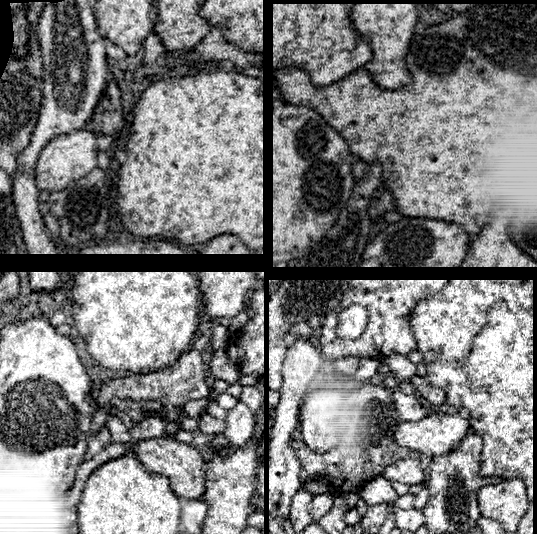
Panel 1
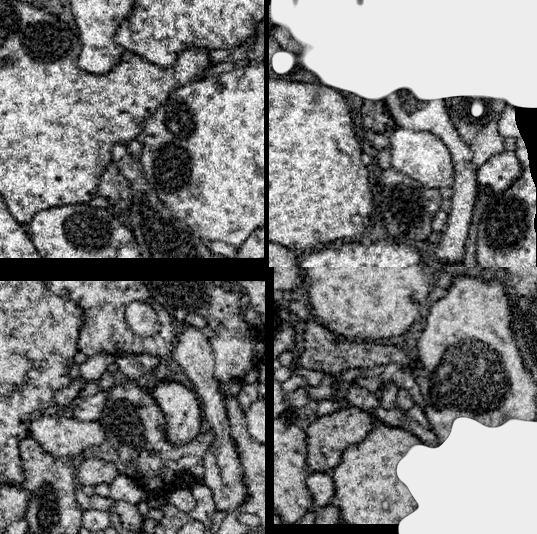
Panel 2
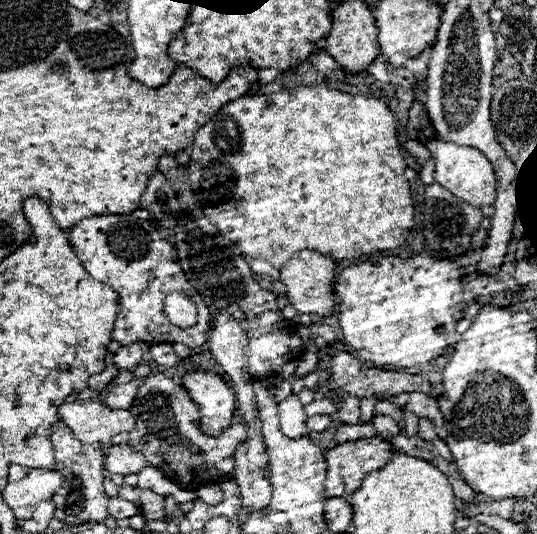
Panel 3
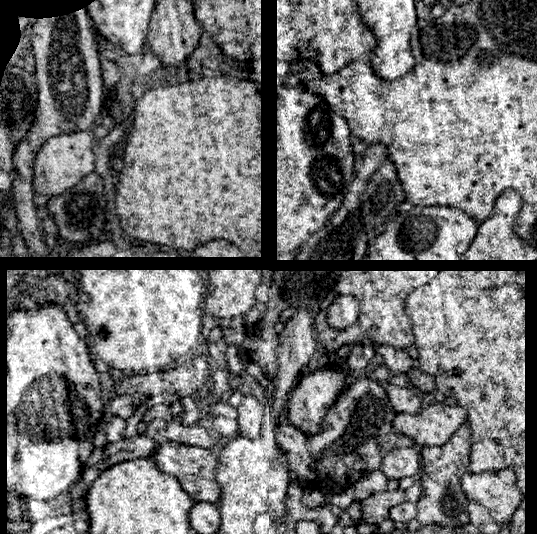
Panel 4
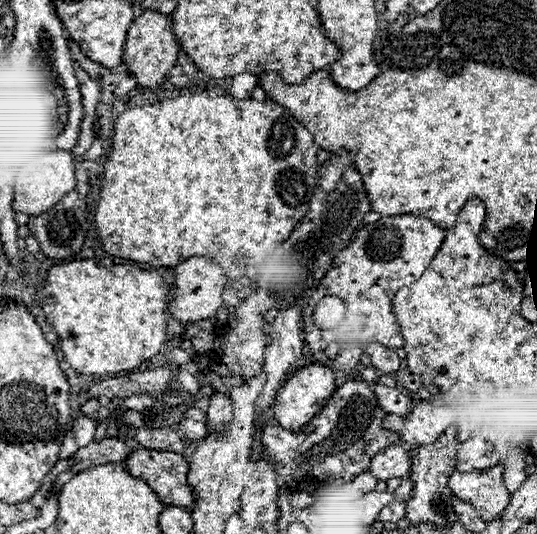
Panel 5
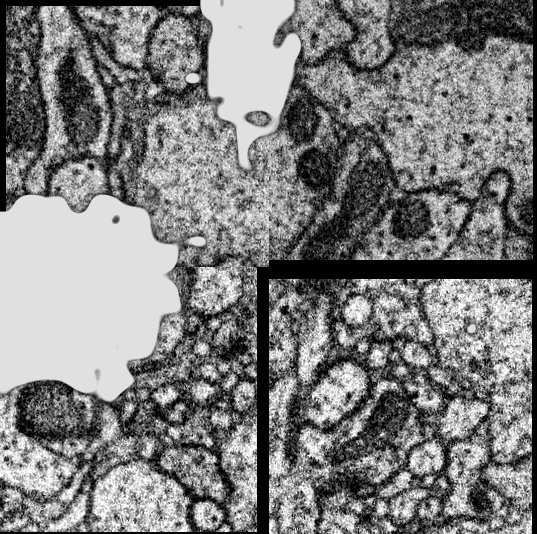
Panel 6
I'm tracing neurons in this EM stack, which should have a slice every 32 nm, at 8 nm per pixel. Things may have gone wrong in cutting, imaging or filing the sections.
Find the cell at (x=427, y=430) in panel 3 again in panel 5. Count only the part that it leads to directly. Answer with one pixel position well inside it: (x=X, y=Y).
(x=84, y=427)

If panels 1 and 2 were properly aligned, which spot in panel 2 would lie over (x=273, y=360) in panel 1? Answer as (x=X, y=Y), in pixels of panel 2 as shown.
(x=222, y=353)

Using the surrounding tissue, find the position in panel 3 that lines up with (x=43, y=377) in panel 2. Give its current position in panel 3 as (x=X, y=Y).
(x=78, y=362)

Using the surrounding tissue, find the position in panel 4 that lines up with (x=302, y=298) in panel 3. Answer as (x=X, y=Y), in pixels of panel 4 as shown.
(x=240, y=301)

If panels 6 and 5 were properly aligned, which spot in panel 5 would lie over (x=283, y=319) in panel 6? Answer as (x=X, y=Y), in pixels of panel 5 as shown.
(x=254, y=317)

